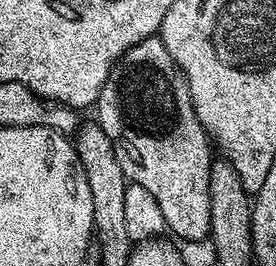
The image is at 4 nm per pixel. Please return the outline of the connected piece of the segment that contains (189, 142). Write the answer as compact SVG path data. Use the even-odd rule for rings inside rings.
M159 35L146 38L142 42L138 42L125 56L120 57L112 67L112 73L106 78L106 82L102 86L102 94L97 98L94 105L95 123L102 126L102 130L106 130L106 138L110 138L114 154L118 154L118 166L122 166L122 170L126 174L129 182L142 186L150 194L154 194L154 202L158 202L158 210L162 210L162 218L164 219L165 229L174 235L180 242L202 240L209 235L211 226L211 202L210 202L210 170L214 161L214 148L210 143L210 137L205 132L202 122L198 118L198 114L192 105L190 98L190 90L188 83L184 77L184 72L174 62L174 58L170 58L170 50L166 50L166 46L160 41Z

